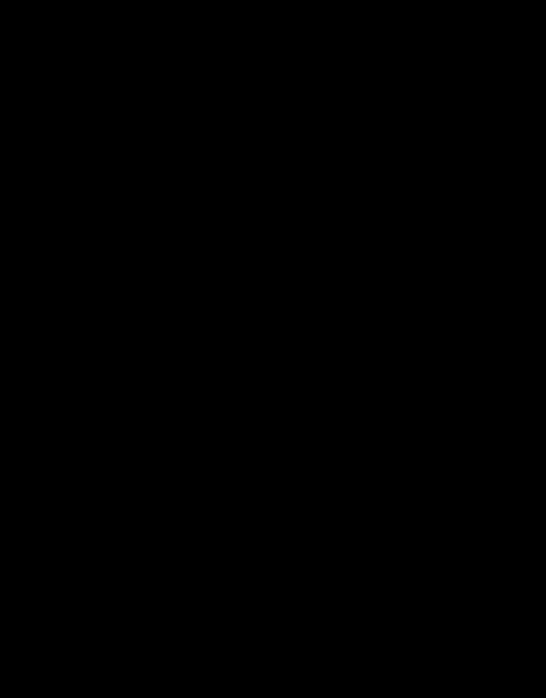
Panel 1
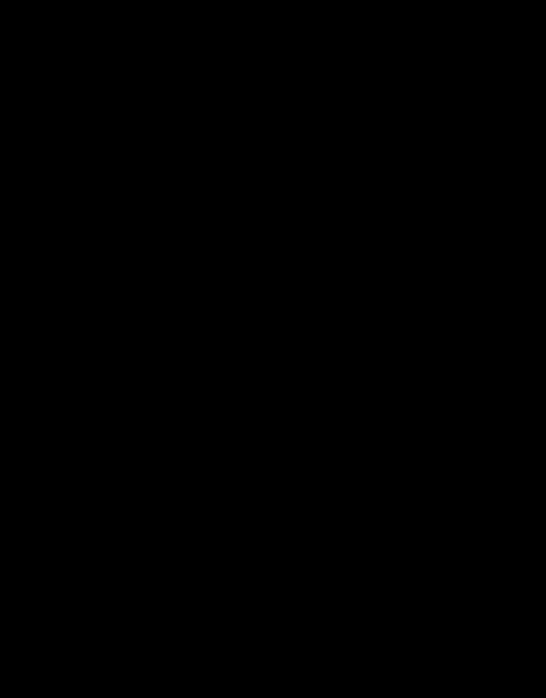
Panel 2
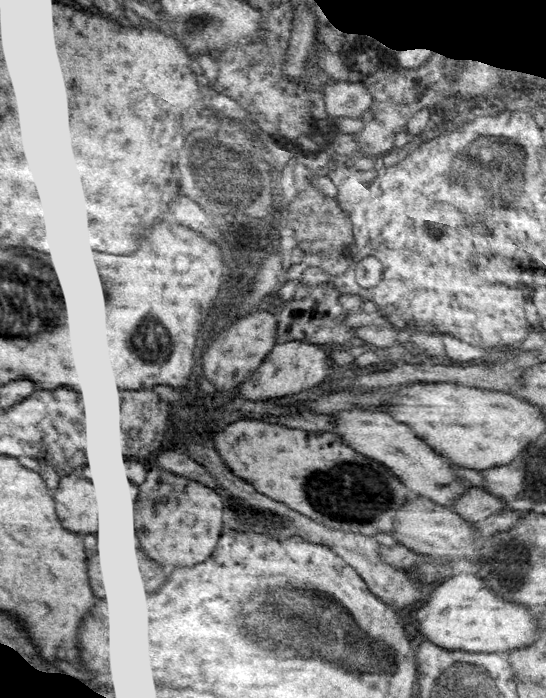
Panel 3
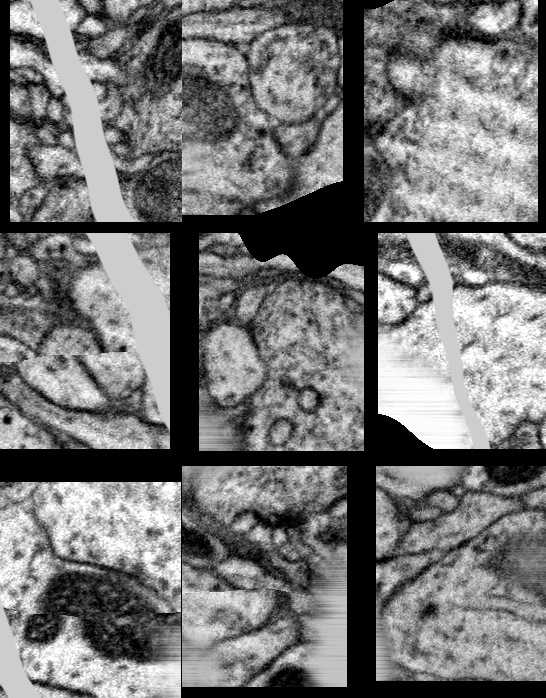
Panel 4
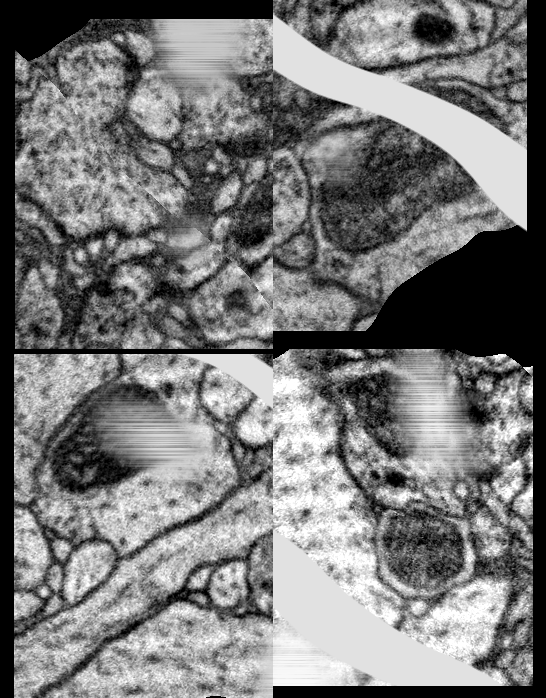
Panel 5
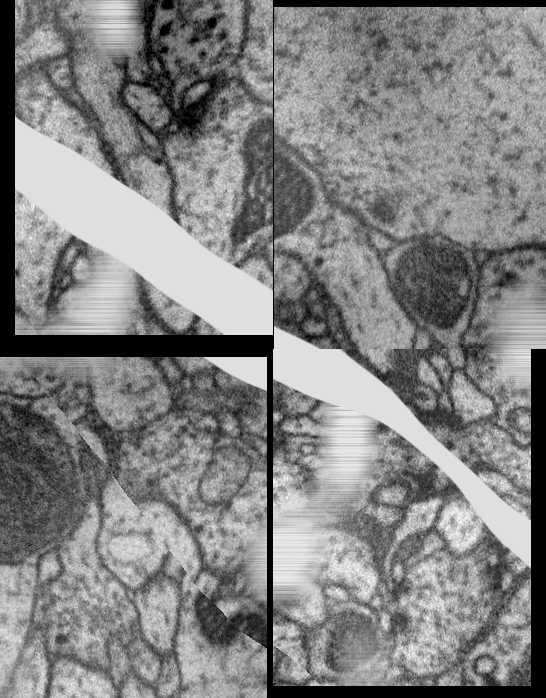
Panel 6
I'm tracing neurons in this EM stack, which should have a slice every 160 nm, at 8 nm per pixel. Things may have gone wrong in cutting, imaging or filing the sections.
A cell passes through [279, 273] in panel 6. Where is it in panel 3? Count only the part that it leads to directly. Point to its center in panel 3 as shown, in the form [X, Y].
[232, 357]

